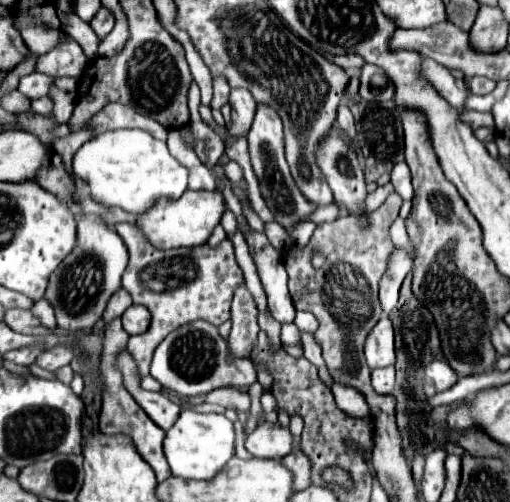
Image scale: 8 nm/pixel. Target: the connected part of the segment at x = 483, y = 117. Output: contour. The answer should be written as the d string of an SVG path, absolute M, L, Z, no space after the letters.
M477 110L463 112L463 116L459 120L463 120L465 124L469 124L473 130L477 130L479 126L491 126L493 124L491 112L477 112Z

